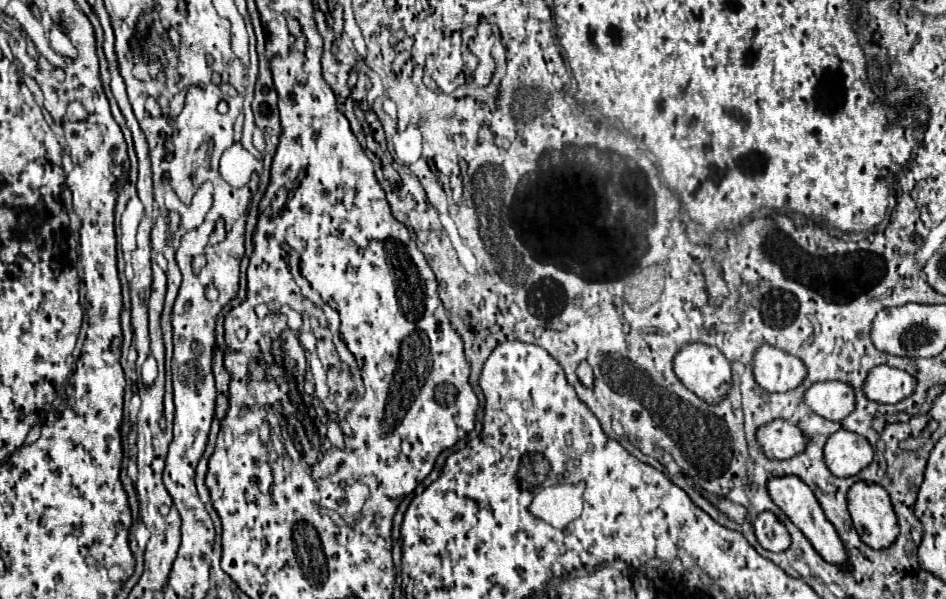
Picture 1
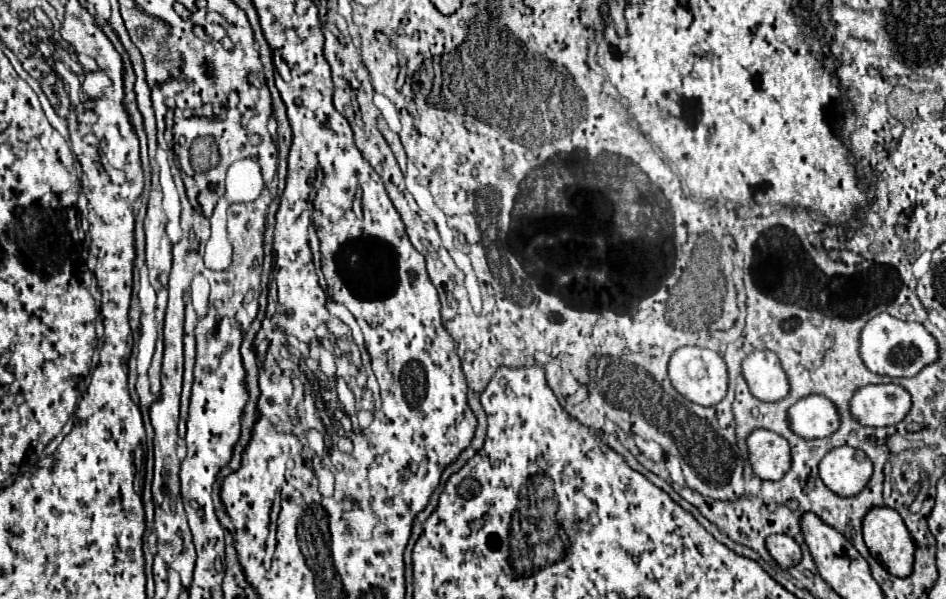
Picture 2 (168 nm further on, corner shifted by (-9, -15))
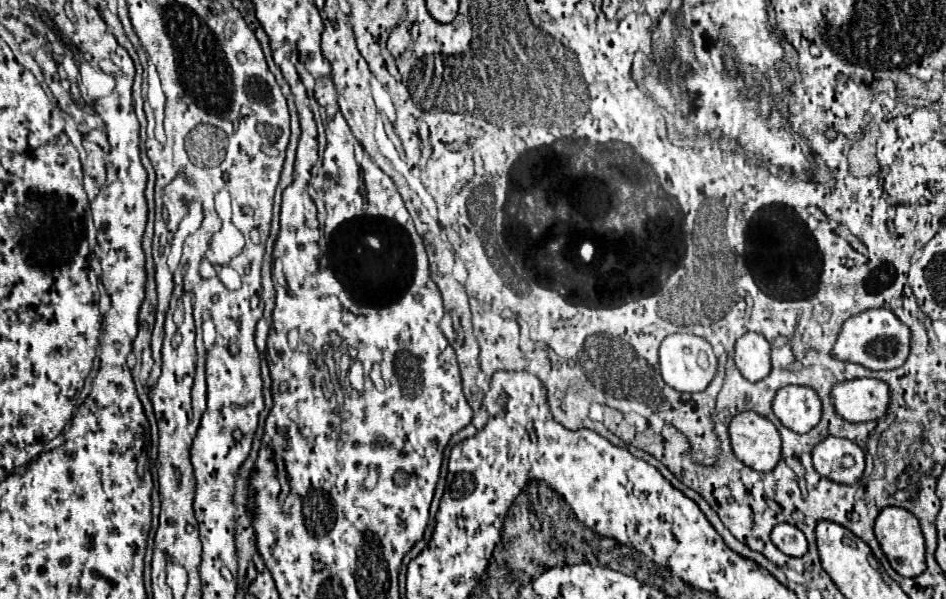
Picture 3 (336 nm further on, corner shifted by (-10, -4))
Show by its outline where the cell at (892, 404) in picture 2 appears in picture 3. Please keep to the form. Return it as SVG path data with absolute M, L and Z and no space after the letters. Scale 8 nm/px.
M857 378L839 382L831 388L835 412L847 422L879 420L887 412L887 384L873 378Z

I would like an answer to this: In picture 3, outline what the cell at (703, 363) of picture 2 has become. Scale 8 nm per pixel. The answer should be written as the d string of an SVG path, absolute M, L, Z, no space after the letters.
M671 334L659 346L659 368L665 384L671 388L679 392L701 392L711 382L711 376L715 376L717 358L709 342L703 338L691 334Z

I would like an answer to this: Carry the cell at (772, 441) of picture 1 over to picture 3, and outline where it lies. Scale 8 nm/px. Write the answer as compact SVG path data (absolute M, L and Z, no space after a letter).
M739 412L731 418L729 438L733 454L757 472L769 472L779 462L779 432L767 418L755 412Z

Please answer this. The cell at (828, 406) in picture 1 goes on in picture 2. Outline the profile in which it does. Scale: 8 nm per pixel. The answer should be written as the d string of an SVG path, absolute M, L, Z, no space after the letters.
M808 395L788 411L790 427L804 439L828 437L840 427L838 407L824 395Z

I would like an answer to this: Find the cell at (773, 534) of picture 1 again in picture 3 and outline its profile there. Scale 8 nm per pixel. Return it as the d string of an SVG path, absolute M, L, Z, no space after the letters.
M777 524L771 532L771 540L787 556L803 556L807 552L805 534L793 524Z

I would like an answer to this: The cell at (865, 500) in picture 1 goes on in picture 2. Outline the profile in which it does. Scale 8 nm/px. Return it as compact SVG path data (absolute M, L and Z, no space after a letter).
M872 507L862 523L862 535L866 541L866 547L870 549L870 555L874 559L878 559L878 563L882 567L888 569L888 573L896 575L896 577L906 577L912 571L912 563L914 563L914 539L910 535L910 531L906 529L902 517L898 511L894 511L892 507Z

